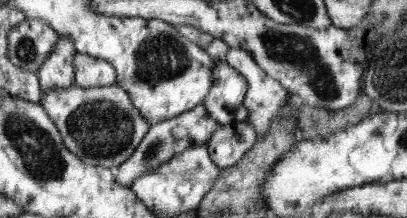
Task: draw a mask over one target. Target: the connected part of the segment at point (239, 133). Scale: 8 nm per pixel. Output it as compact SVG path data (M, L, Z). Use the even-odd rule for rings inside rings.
M245 121L231 122L220 125L212 133L211 140L206 144L211 158L223 170L235 165L243 158L244 153L253 146L258 136L252 125Z

